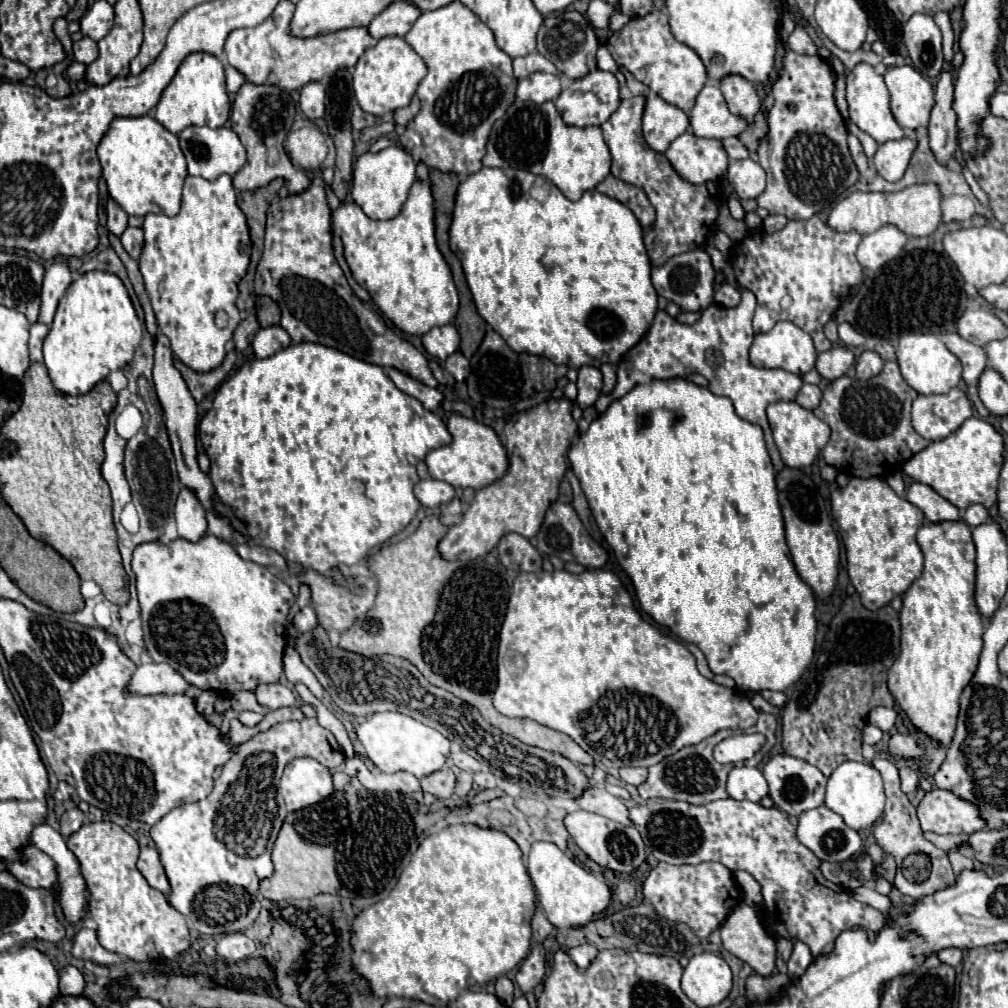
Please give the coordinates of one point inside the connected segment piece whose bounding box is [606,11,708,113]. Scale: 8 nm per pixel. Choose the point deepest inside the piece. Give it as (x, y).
(645, 46)

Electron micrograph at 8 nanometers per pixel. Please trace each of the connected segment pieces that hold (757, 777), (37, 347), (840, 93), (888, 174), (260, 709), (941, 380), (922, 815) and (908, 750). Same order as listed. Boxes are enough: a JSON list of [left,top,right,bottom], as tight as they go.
[[728,767,768,801],[30,323,48,361],[834,75,848,117],[872,139,916,181],[230,693,268,715],[896,333,962,395],[918,787,986,833],[888,733,924,759]]

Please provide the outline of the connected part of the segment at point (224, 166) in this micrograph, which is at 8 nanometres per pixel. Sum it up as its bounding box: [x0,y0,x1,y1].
[180,127,246,179]

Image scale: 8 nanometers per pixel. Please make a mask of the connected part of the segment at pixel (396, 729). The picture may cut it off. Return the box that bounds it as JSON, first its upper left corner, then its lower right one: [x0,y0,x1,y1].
[356,713,450,779]

